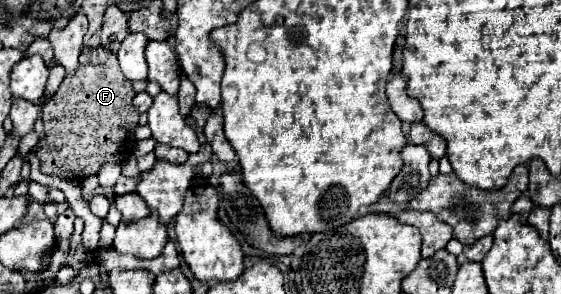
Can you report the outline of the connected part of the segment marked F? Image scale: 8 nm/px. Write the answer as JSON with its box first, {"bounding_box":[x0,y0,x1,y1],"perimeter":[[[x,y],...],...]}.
{"bounding_box":[40,48,138,184],"perimeter":[[[84,48],[78,70],[66,76],[58,92],[42,106],[46,146],[40,152],[40,170],[48,176],[80,184],[84,178],[98,174],[110,158],[124,162],[120,150],[136,146],[134,130],[138,126],[138,112],[132,108],[134,94],[112,52],[106,48]]]}

